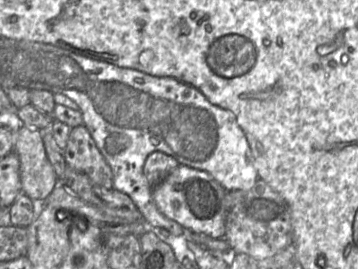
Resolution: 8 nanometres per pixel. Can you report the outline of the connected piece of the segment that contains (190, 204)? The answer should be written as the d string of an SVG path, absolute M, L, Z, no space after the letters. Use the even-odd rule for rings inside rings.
M185 165L176 167L160 184L153 187L153 198L160 212L179 223L186 232L203 233L225 239L227 191L206 171Z

